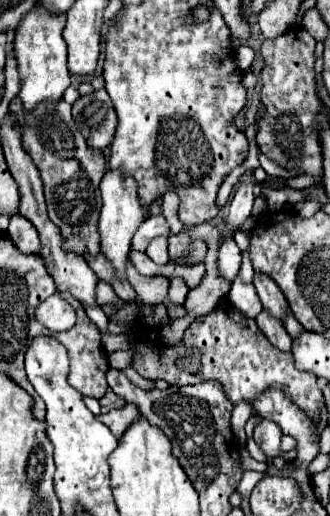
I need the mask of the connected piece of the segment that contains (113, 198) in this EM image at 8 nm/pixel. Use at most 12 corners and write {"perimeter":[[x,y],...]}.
{"perimeter":[[108,169],[100,183],[102,255],[126,277],[142,223],[132,175]]}

